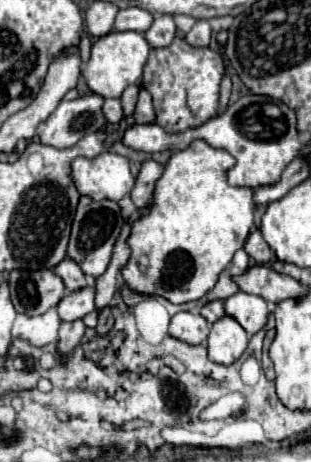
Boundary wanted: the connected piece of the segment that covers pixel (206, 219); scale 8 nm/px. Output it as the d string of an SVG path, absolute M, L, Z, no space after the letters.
M194 140L188 148L174 150L164 166L162 178L156 184L148 214L140 216L132 224L130 236L126 240L132 254L120 270L120 276L130 290L142 296L168 296L168 292L176 290L170 300L174 304L184 304L202 298L216 286L220 272L226 270L234 252L244 248L244 242L254 224L254 190L244 186L230 186L226 180L226 172L234 166L234 162L234 156L230 156L226 150L212 148L204 140Z

